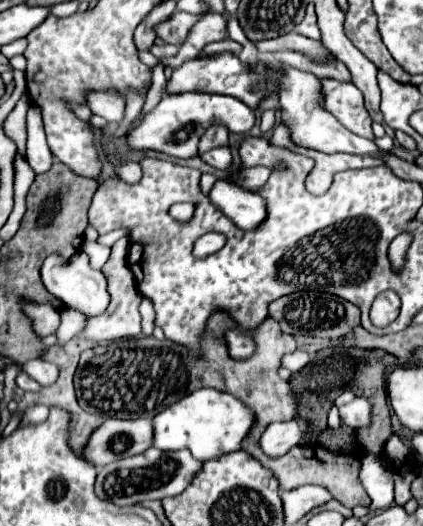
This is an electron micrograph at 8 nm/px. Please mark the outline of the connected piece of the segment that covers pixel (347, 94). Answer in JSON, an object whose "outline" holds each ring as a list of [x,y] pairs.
{"outline":[[[322,79],[324,85],[324,101],[326,109],[354,135],[372,139],[372,127],[370,127],[370,115],[364,107],[364,97],[360,95],[360,89],[352,83],[340,83],[332,79]]]}

